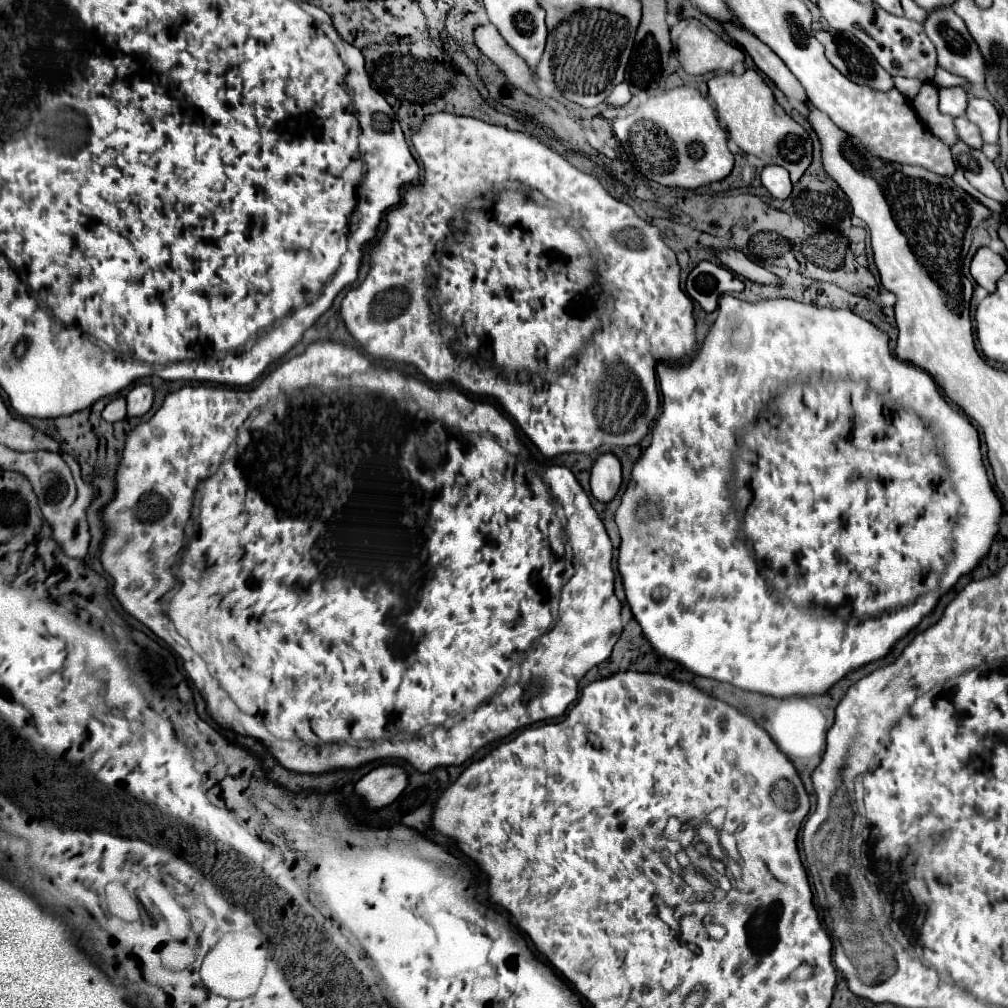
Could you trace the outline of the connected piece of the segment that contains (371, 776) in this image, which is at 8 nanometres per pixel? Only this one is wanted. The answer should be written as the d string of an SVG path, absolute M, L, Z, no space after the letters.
M385 763L371 769L355 785L355 793L365 799L369 809L379 809L393 803L403 793L407 783L409 783L409 777L403 767Z

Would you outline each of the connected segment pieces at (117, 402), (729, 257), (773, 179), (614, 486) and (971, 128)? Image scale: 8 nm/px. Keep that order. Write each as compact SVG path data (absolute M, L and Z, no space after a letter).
M117 397L117 399L111 399L105 409L103 409L103 419L109 421L109 423L115 423L115 421L121 421L125 419L127 415L127 409L125 409L125 397Z
M723 249L719 251L719 259L725 267L729 267L731 271L755 281L755 283L761 283L761 285L775 285L775 287L781 287L781 279L777 275L773 275L771 271L763 269L761 265L753 263L751 259L747 259L741 251L735 251L735 249Z
M767 165L761 171L763 187L775 197L775 199L787 199L791 195L791 179L789 171L779 165Z
M605 453L597 459L597 463L591 469L591 493L597 501L609 503L617 495L623 481L621 463L615 455Z
M957 117L955 127L957 127L957 137L961 137L965 143L973 145L973 149L981 149L983 139L981 139L981 131L975 123L971 123L967 117Z

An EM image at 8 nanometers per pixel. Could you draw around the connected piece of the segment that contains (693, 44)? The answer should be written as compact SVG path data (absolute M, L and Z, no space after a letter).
M683 19L675 27L671 27L671 39L673 39L673 47L675 47L675 57L679 59L681 67L689 75L703 75L709 71L731 71L731 67L737 61L743 61L743 57L745 57L741 47L721 39L719 35L715 35L711 29L707 29L697 19Z

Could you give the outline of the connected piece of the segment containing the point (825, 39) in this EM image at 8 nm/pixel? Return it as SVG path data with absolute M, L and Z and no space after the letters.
M817 31L817 41L825 47L825 57L833 63L845 77L859 85L869 85L873 89L891 89L891 75L875 61L873 53L849 33Z

